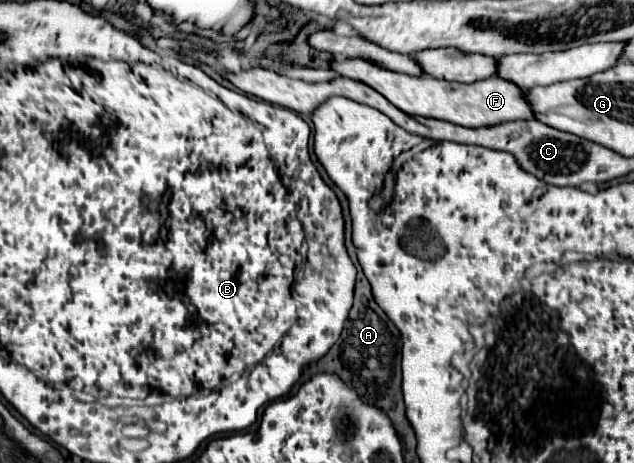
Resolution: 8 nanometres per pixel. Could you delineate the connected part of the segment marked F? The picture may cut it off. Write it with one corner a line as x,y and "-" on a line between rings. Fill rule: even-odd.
346,59
346,61
330,61
330,69
336,71
340,77
348,77
354,81
360,81
364,85
370,85
378,93
382,93
392,105
400,107
404,113
414,117
432,117
442,119
450,123
460,123
464,127
488,127
498,125
506,121
518,121
518,119
532,119
532,109
524,99
524,93
510,81
488,77
482,81
474,81
470,85
466,83
448,83
440,79
432,79
428,75
412,77
396,71
382,69
378,65
372,65
364,59

